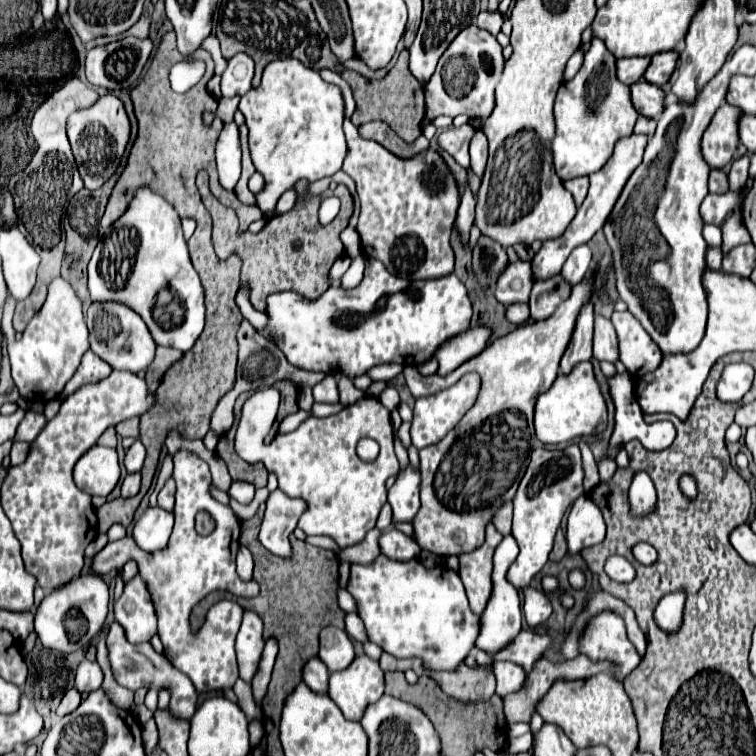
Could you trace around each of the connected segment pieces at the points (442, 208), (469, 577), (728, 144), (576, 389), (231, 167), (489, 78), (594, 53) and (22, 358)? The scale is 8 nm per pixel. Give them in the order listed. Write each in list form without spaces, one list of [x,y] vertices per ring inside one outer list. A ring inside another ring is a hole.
[[[350,118],[344,119],[343,131],[347,139],[347,157],[343,161],[343,171],[353,177],[361,201],[357,231],[361,235],[363,253],[379,259],[393,275],[403,279],[439,279],[453,273],[455,253],[451,249],[449,237],[459,207],[459,193],[455,179],[443,159],[433,149],[423,151],[413,159],[395,157],[379,143],[363,139]]]
[[[487,523],[485,527],[485,543],[469,553],[461,553],[459,557],[459,577],[467,589],[469,605],[475,615],[485,609],[491,591],[491,567],[493,567],[493,551],[499,545],[503,535]]]
[[[723,103],[715,111],[709,127],[705,129],[701,137],[701,155],[711,169],[723,169],[735,157],[735,149],[739,145],[739,137],[737,137],[739,115],[741,109]]]
[[[589,361],[577,363],[569,375],[559,373],[553,387],[537,397],[535,403],[535,437],[541,443],[557,445],[569,443],[583,435],[601,433],[607,425],[607,405],[601,395],[601,389],[595,381],[593,367]]]
[[[235,123],[223,127],[217,141],[215,157],[217,157],[219,183],[225,189],[235,189],[241,175],[241,145],[239,145],[239,129]]]
[[[477,25],[465,27],[447,47],[437,63],[437,71],[433,79],[425,85],[425,117],[435,119],[439,115],[477,115],[485,119],[493,109],[493,91],[497,79],[503,71],[503,55],[501,45],[489,33],[479,29]]]
[[[593,39],[579,73],[559,87],[555,99],[557,135],[553,139],[553,167],[561,183],[599,171],[613,155],[615,143],[633,133],[639,113],[629,99],[629,87],[617,81],[613,67],[615,57],[609,55],[599,39]]]
[[[57,277],[49,283],[47,299],[37,315],[27,323],[23,337],[9,343],[11,373],[21,397],[29,401],[51,401],[59,397],[89,348],[89,331],[81,311],[81,301],[73,287],[65,279]]]

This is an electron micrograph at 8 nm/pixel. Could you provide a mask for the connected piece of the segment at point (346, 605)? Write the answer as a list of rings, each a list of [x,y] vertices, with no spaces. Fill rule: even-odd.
[[[340,588],[338,590],[337,596],[338,596],[338,604],[345,613],[356,612],[357,607],[355,600],[346,589]]]

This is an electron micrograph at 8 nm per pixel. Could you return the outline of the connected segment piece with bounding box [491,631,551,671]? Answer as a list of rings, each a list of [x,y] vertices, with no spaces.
[[[521,631],[507,647],[493,653],[491,659],[493,661],[513,661],[525,667],[525,671],[531,671],[535,659],[541,657],[547,647],[551,647],[551,639],[547,635]]]

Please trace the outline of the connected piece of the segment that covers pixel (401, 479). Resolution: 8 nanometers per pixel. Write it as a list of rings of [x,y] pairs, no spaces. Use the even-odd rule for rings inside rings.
[[[407,465],[397,473],[395,485],[389,489],[389,503],[393,507],[393,521],[413,521],[420,508],[420,483],[419,469]]]

